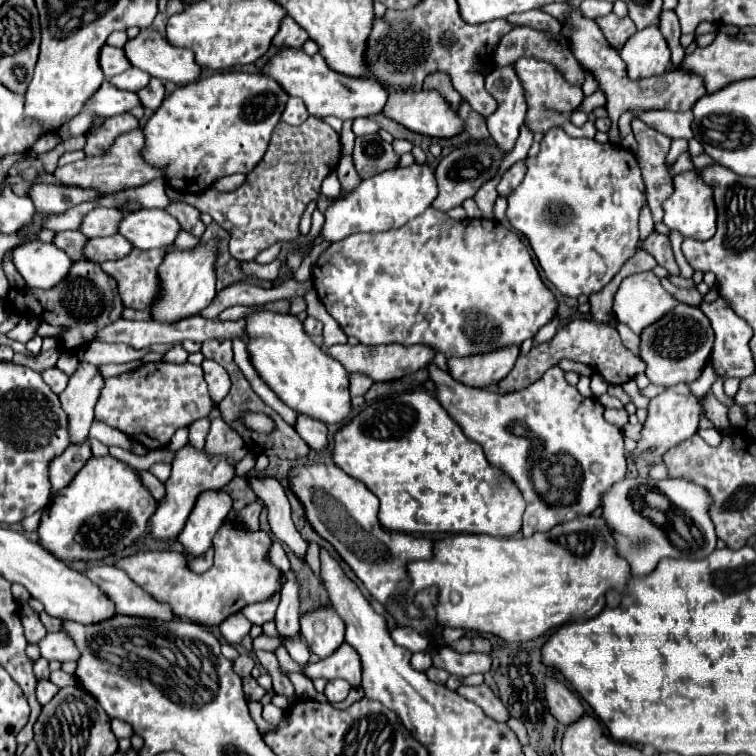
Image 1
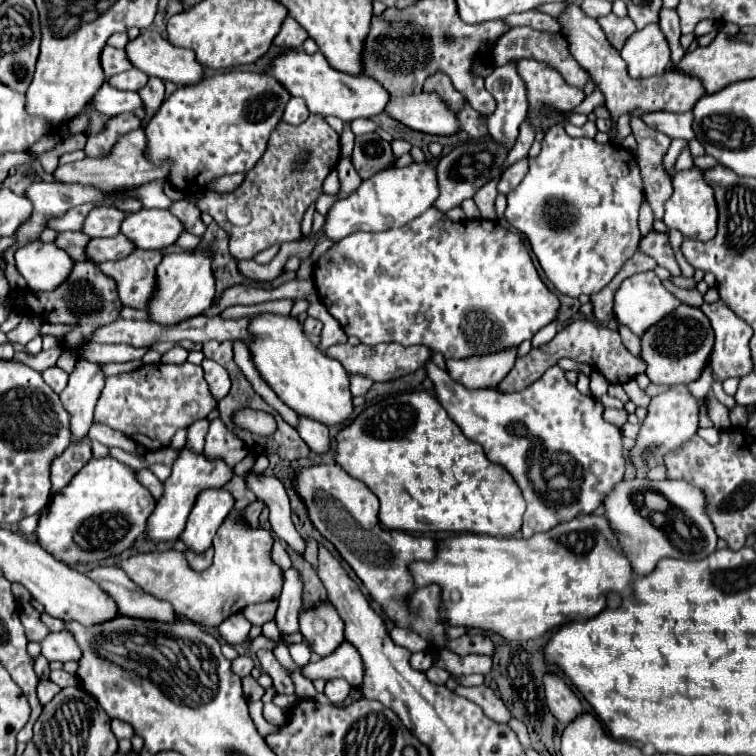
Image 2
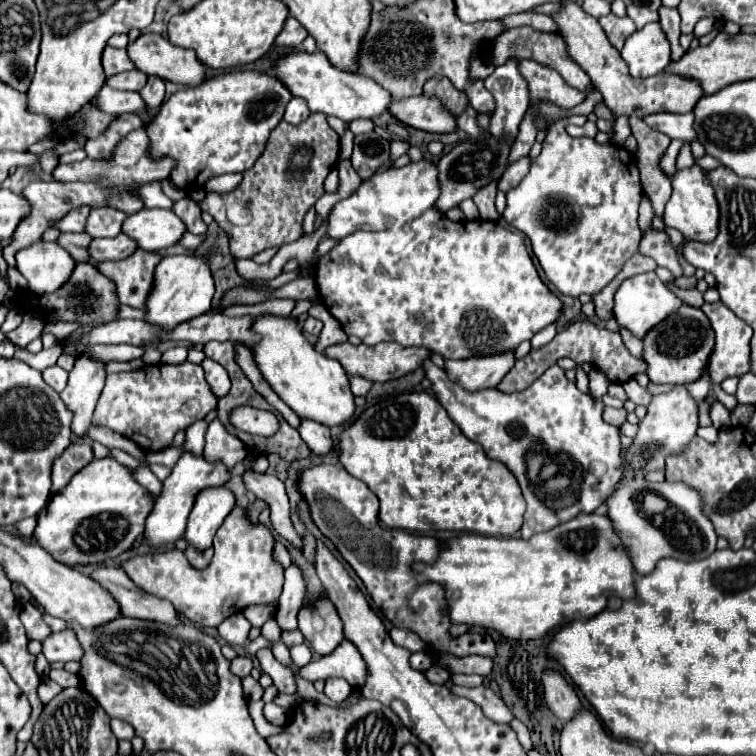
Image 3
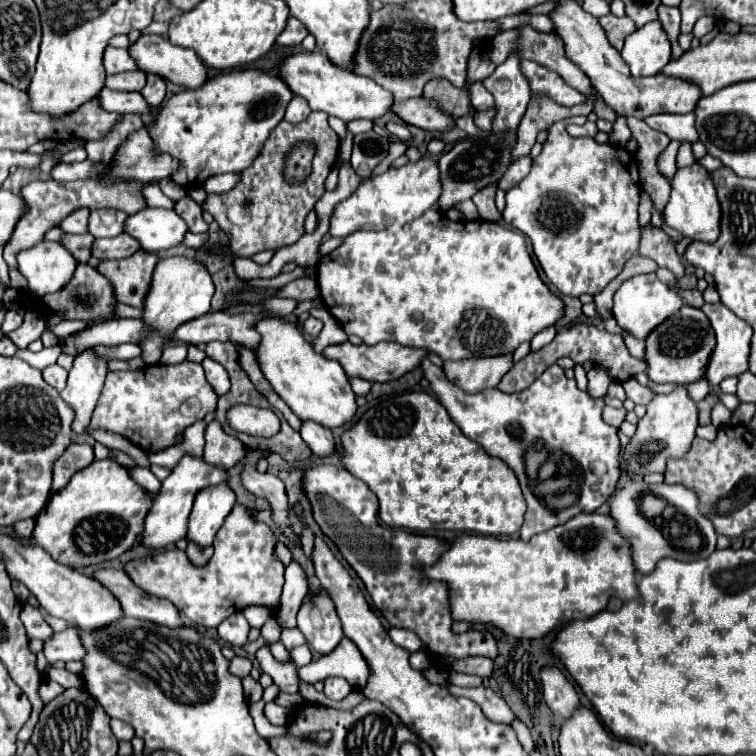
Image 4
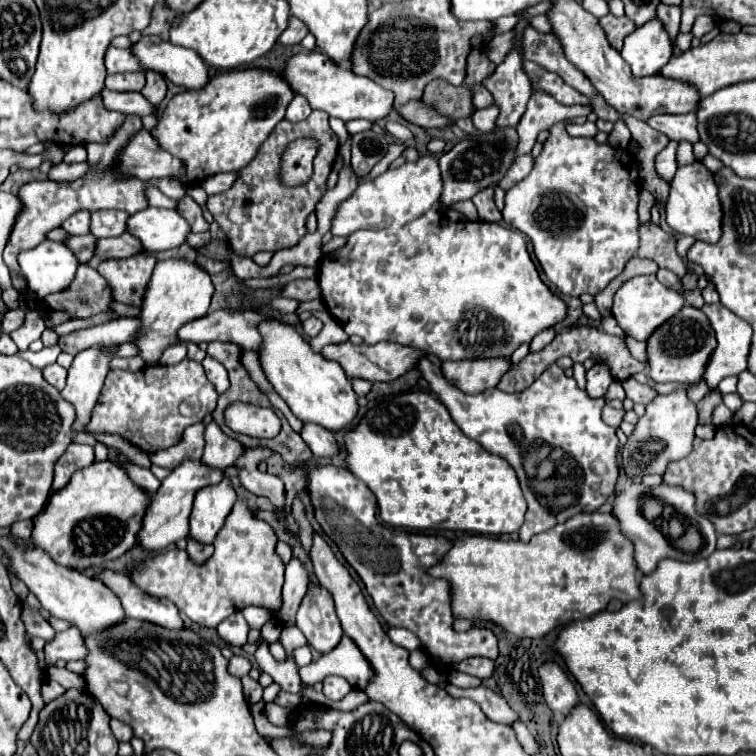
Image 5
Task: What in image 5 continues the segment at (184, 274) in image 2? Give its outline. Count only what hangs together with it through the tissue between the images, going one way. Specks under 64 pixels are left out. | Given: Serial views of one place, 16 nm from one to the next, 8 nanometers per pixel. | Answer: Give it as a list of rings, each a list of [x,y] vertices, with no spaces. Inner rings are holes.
[[[168,258],[156,264],[142,304],[142,332],[136,340],[145,363],[158,362],[164,348],[178,342],[176,330],[196,320],[196,316],[204,316],[208,312],[212,294],[214,284],[210,280],[210,274],[198,262],[190,262],[186,258]]]

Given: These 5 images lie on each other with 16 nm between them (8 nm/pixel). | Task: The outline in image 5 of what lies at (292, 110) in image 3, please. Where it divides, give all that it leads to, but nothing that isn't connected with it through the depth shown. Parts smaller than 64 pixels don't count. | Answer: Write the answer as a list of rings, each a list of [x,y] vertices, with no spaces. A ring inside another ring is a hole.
[[[294,96],[292,102],[288,104],[288,110],[286,110],[286,120],[296,124],[296,122],[302,122],[310,116],[310,106],[308,106],[308,100],[304,100],[304,96]]]

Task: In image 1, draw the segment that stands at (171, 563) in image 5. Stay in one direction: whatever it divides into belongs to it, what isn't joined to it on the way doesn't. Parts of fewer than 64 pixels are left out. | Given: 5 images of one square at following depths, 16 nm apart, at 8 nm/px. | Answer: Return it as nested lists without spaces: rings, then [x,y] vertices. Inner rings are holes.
[[[226,524],[214,536],[214,566],[204,574],[188,570],[180,552],[142,550],[116,560],[114,566],[124,570],[152,598],[168,604],[178,618],[216,626],[244,606],[262,602],[278,590],[280,572],[266,560],[270,544],[272,540],[266,532],[244,532],[242,528]]]

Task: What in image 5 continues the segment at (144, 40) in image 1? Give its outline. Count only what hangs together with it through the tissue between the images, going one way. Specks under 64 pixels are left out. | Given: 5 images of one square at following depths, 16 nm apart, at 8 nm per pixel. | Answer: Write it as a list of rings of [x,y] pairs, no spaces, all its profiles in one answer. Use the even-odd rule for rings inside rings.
[[[142,36],[130,50],[142,70],[158,72],[178,86],[196,90],[208,82],[208,66],[190,48],[174,46],[156,36]]]

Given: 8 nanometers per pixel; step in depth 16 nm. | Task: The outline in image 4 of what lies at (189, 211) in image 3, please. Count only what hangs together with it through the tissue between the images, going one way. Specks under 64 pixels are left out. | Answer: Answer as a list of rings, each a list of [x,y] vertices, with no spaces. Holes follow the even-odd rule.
[[[182,198],[174,204],[174,212],[178,212],[180,218],[184,218],[184,222],[188,224],[188,230],[194,232],[194,234],[200,234],[200,232],[206,232],[208,230],[208,224],[202,220],[202,208],[190,198]]]

